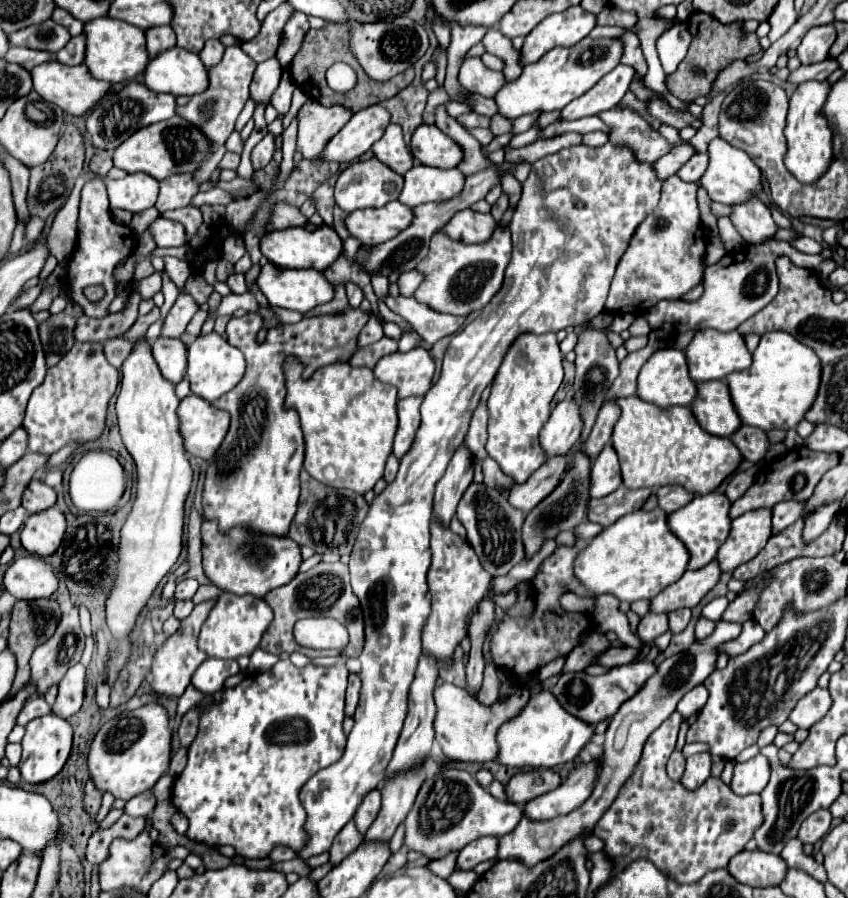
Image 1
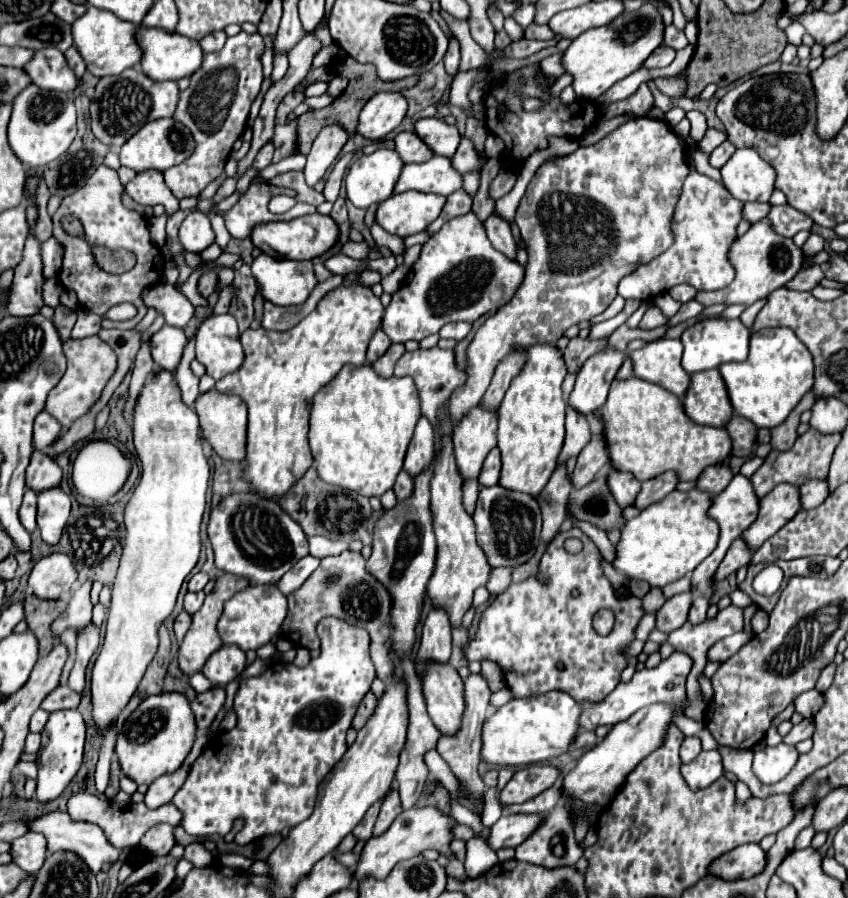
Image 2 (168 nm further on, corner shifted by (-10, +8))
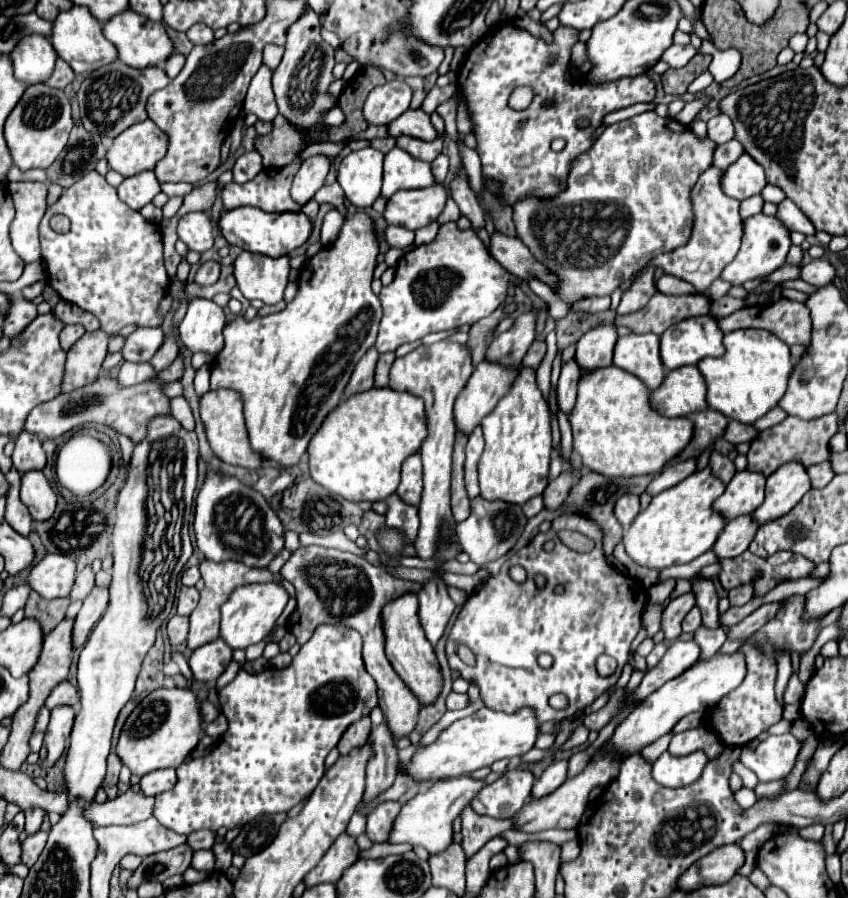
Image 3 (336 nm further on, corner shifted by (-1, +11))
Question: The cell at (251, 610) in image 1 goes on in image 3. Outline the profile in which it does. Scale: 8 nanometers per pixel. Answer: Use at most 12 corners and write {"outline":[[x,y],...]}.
{"outline":[[277,583],[235,589],[221,639],[247,649],[273,631],[289,593]]}

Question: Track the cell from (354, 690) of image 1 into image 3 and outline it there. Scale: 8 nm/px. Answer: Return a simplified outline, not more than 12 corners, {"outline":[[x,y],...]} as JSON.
{"outline":[[363,717],[337,745],[339,757],[363,747],[371,733],[371,719]]}

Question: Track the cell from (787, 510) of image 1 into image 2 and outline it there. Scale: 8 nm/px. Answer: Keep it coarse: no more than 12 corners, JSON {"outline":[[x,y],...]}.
{"outline":[[826,480],[800,486],[800,508],[818,508],[828,496]]}

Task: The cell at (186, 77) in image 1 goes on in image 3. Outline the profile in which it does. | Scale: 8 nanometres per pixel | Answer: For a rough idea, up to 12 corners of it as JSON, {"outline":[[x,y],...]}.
{"outline":[[131,9],[103,35],[129,67],[165,63],[173,41],[161,21]]}

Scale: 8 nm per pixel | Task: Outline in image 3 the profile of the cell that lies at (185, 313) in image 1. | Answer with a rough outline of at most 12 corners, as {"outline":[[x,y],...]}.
{"outline":[[205,261],[195,273],[195,283],[213,285],[221,267]]}

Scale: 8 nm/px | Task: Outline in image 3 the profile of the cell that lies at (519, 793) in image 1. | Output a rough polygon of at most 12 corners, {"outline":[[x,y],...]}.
{"outline":[[505,771],[473,799],[477,815],[513,817],[531,795],[535,777]]}

